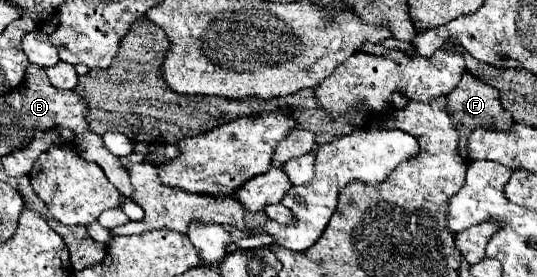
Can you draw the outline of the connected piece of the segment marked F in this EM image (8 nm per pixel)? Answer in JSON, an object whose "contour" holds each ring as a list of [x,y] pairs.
{"contour":[[[463,74],[461,82],[455,86],[455,90],[447,96],[447,112],[453,118],[453,126],[459,132],[459,156],[469,164],[467,156],[467,138],[473,130],[483,128],[483,130],[509,130],[513,120],[507,110],[501,108],[499,102],[499,92],[493,86],[487,86],[485,82],[479,82],[479,78],[473,78],[473,74]]]}

